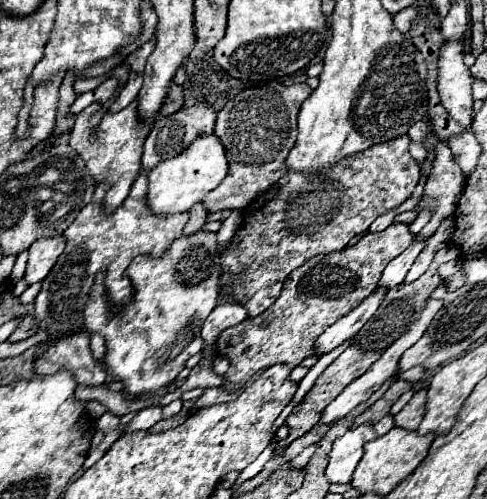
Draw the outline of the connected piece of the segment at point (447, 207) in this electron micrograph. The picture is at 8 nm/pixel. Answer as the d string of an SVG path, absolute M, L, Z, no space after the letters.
M439 141L435 151L437 151L437 157L433 161L433 169L431 169L431 175L429 175L427 185L425 185L427 195L421 201L421 207L429 207L433 199L437 199L437 205L435 205L431 223L427 223L421 231L423 237L427 237L427 235L431 237L437 231L441 219L453 215L457 201L459 201L459 195L465 187L463 177L461 177L461 169L455 163L453 153L447 147L447 143Z

